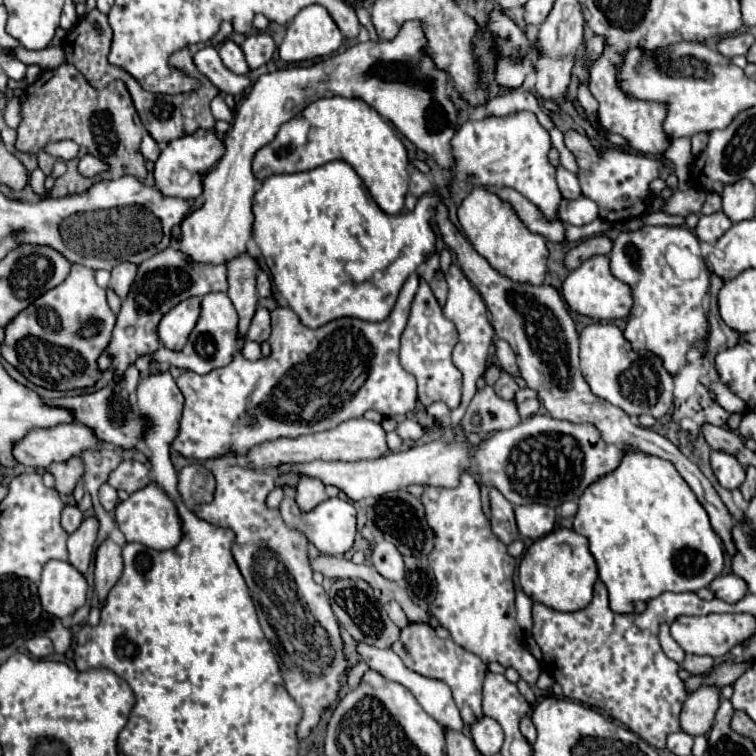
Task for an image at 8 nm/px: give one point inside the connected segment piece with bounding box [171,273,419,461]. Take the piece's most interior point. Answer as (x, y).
(315, 379)

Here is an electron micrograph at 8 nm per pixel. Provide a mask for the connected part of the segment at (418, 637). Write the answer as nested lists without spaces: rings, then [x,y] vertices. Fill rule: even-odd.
[[[427,623],[407,625],[401,631],[399,641],[391,649],[403,659],[403,663],[409,669],[413,669],[413,671],[417,671],[425,677],[441,679],[451,687],[453,699],[459,705],[459,711],[461,711],[461,717],[463,717],[465,725],[473,725],[475,721],[481,719],[481,715],[483,715],[483,711],[481,711],[481,689],[483,689],[483,679],[485,679],[487,665],[479,657],[465,651],[463,647],[457,647],[453,641],[439,639],[435,635],[433,627],[427,625]],[[403,649],[407,649],[407,651],[403,651]]]

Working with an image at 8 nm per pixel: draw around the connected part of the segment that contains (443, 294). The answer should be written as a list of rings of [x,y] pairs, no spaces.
[[[437,271],[437,277],[431,281],[431,291],[437,297],[439,305],[443,307],[445,301],[447,301],[447,283],[445,283],[445,277],[443,277],[441,271]]]

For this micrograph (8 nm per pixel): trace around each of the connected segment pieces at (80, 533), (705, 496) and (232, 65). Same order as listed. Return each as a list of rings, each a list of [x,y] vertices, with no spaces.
[[[91,515],[91,517],[85,517],[81,527],[69,535],[69,541],[67,541],[69,563],[75,565],[81,573],[85,573],[91,563],[97,533],[99,533],[99,519],[95,515]]]
[[[443,202],[437,205],[435,224],[441,229],[445,243],[457,253],[457,261],[467,275],[467,279],[473,283],[475,289],[479,289],[489,313],[491,313],[491,325],[495,329],[495,335],[499,339],[509,341],[515,357],[521,377],[527,381],[527,385],[537,391],[539,401],[549,411],[553,419],[569,421],[575,425],[589,423],[599,429],[601,437],[609,445],[633,445],[645,453],[669,459],[681,473],[681,477],[689,483],[693,493],[697,495],[699,503],[709,513],[711,525],[717,531],[717,535],[723,539],[725,549],[729,555],[735,553],[735,545],[731,539],[731,525],[733,517],[729,515],[727,507],[723,505],[721,497],[709,483],[709,479],[699,471],[695,463],[691,463],[667,437],[645,429],[641,425],[635,425],[633,419],[619,407],[607,403],[605,399],[591,393],[581,367],[579,367],[579,335],[575,329],[575,323],[569,315],[569,309],[565,301],[561,299],[559,291],[553,285],[529,285],[529,283],[517,283],[509,277],[495,271],[473,247],[471,243],[455,229],[455,225],[448,218],[448,210]]]
[[[231,39],[223,41],[221,47],[219,47],[219,55],[221,55],[221,59],[223,59],[223,63],[229,71],[233,71],[237,75],[247,75],[251,71],[247,61],[245,61],[241,47],[235,41],[231,41]]]

